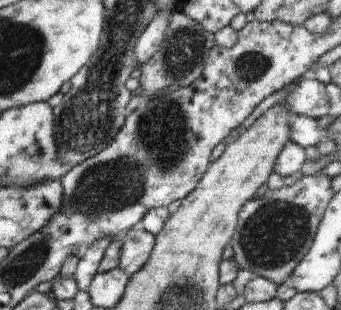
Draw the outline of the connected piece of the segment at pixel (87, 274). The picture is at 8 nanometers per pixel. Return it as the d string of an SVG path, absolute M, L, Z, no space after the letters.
M115 237L97 239L84 249L79 257L73 278L77 289L86 292L92 278L98 273L99 265L104 257L106 248Z

